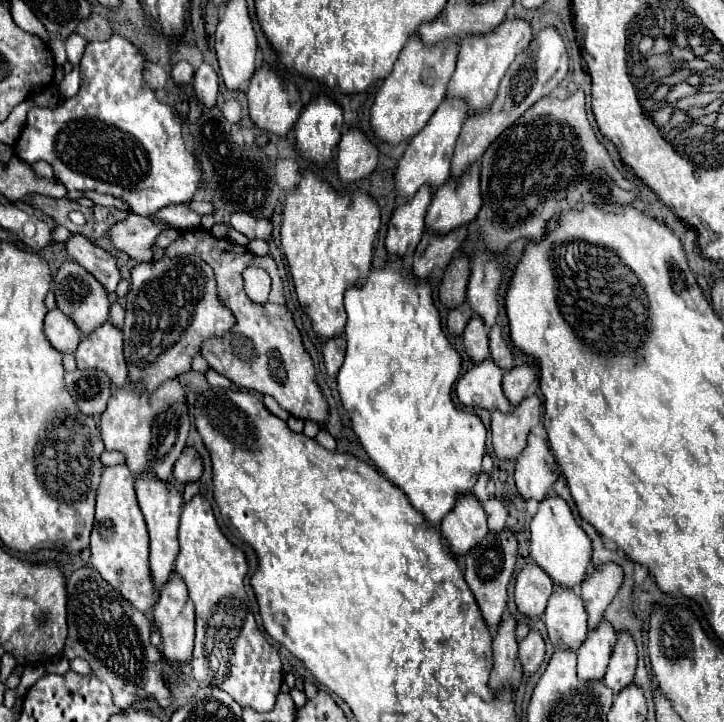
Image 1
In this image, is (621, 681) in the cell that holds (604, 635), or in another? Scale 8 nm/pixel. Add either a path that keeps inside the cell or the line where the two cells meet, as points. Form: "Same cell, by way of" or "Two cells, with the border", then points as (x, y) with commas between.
Two cells, with the border (603, 679), (614, 646), (616, 645), (618, 634)

